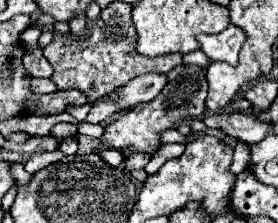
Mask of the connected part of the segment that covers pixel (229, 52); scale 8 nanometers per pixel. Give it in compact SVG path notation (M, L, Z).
M230 25L222 33L198 35L196 39L200 43L200 51L210 61L228 61L230 65L236 65L238 63L238 51L240 51L246 37L244 37L242 29L238 29L236 25Z

